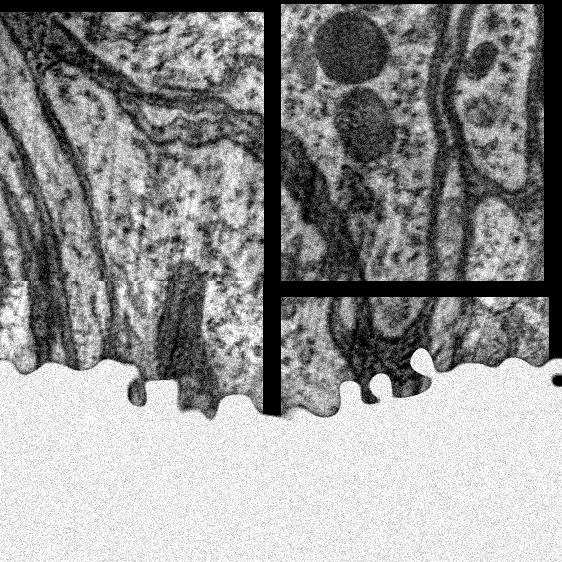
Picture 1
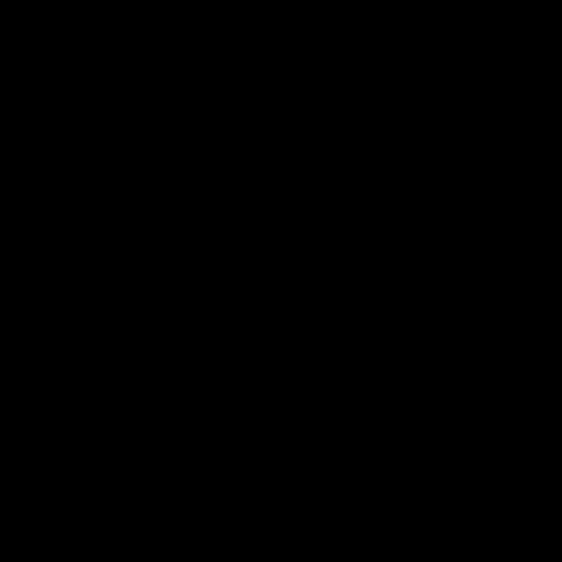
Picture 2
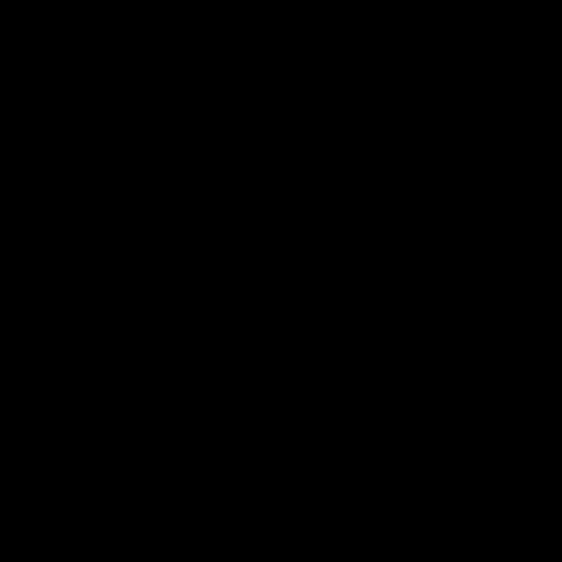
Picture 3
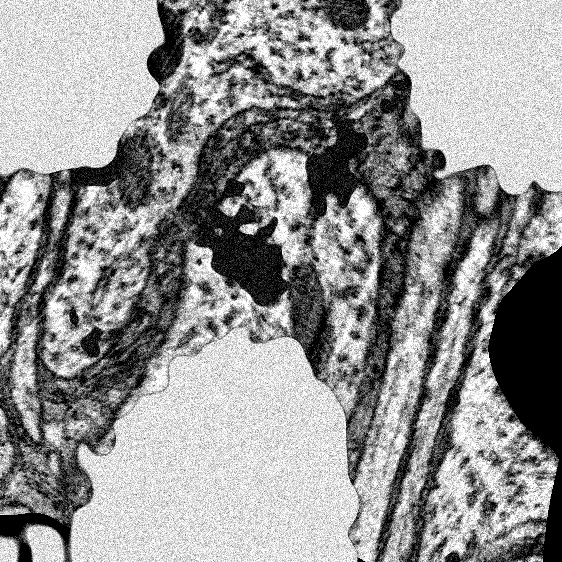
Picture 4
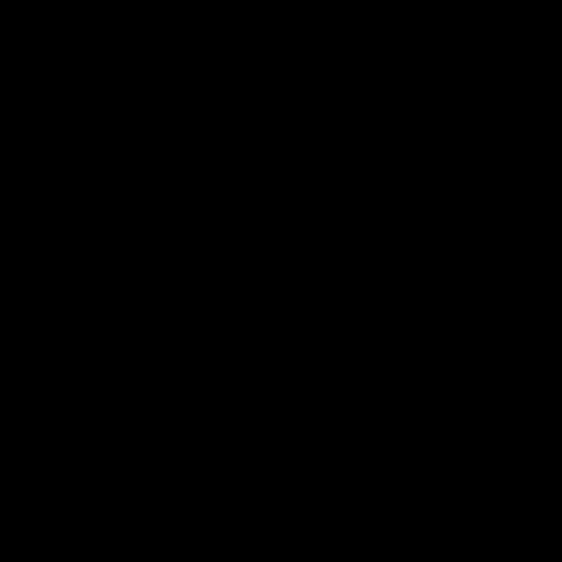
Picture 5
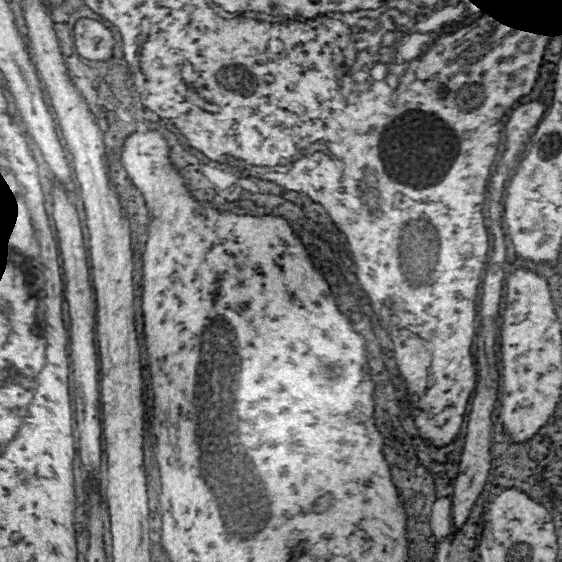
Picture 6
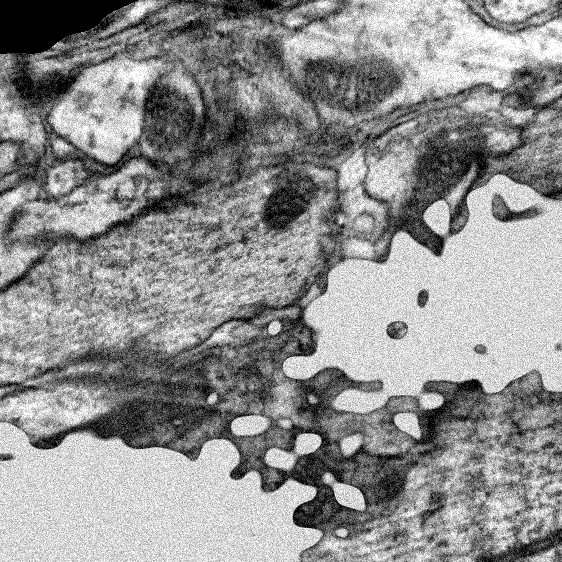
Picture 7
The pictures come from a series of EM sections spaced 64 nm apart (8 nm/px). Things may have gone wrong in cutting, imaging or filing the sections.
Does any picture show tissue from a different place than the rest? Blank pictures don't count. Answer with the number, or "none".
7

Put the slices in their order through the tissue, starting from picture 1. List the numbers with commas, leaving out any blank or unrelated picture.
1, 6, 4

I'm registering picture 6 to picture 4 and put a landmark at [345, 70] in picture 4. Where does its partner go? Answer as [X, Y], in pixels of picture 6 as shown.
[230, 136]

